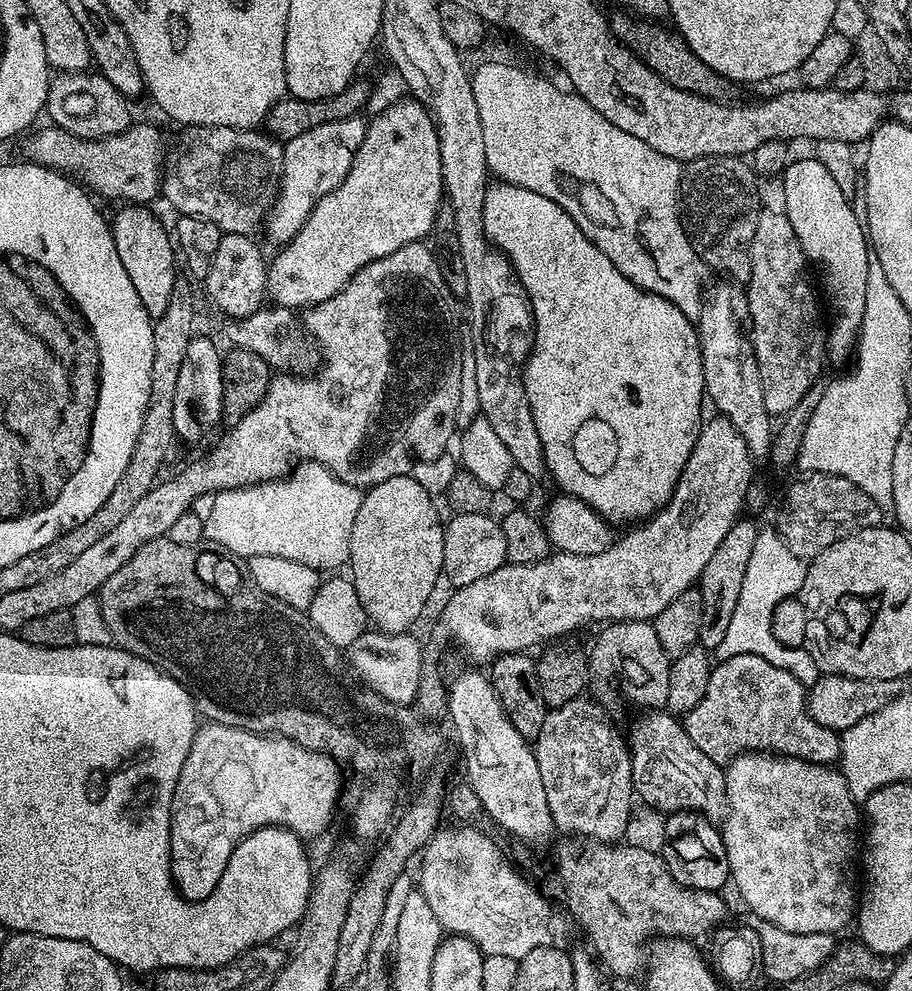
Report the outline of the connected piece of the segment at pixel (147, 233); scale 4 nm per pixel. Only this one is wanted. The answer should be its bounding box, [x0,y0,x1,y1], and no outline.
[110,206,178,318]

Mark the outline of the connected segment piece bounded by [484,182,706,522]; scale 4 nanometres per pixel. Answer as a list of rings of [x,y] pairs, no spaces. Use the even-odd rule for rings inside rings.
[[[493,183],[489,187],[484,203],[484,229],[489,241],[512,263],[512,271],[527,292],[528,303],[532,305],[532,318],[536,322],[536,338],[532,342],[532,353],[528,356],[528,363],[524,370],[524,393],[530,402],[530,414],[534,418],[538,438],[542,442],[547,475],[549,477],[552,475],[556,479],[561,493],[588,504],[593,511],[609,522],[617,522],[616,520],[644,522],[655,516],[671,499],[682,470],[694,450],[696,439],[700,437],[702,427],[700,407],[706,404],[706,393],[697,329],[669,301],[631,284],[627,277],[613,267],[611,260],[586,238],[586,234],[582,234],[574,218],[570,218],[566,210],[562,210],[562,206],[558,206],[542,194],[534,194],[534,190],[519,188],[517,184]]]

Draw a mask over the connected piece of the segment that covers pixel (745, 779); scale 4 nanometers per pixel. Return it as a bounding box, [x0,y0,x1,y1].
[722,753,862,934]

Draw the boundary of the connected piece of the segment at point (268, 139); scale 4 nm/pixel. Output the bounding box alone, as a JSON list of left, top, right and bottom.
[163,128,284,236]

